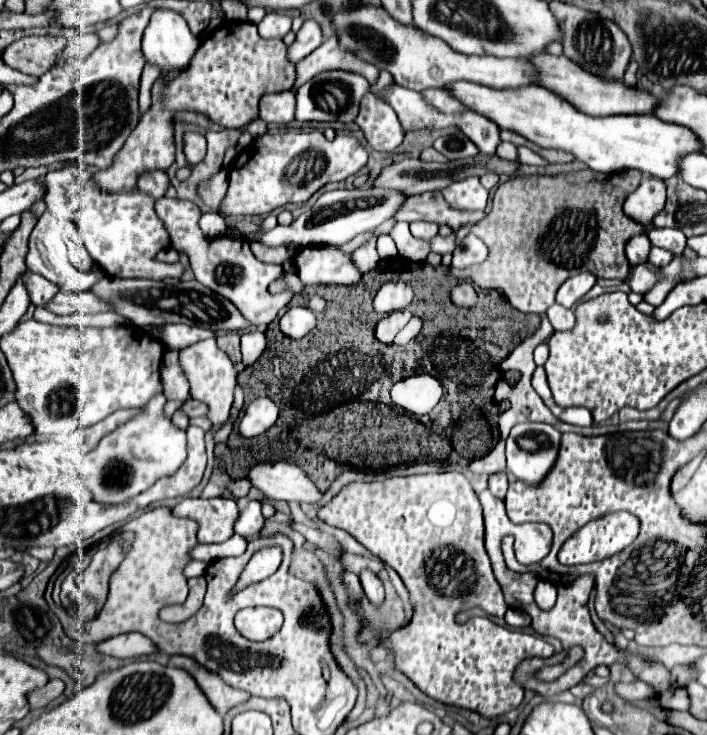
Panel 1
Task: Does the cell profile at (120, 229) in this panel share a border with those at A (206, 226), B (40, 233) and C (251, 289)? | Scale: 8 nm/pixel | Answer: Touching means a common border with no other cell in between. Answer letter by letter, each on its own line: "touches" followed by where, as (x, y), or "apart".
A: apart
B: touches (83, 242)
C: touches (162, 222)

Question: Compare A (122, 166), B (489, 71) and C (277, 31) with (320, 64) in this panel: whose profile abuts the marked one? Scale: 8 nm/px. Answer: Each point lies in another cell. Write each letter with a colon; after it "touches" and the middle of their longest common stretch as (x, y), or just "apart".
A: touches (295, 76)
B: touches (354, 54)
C: apart

